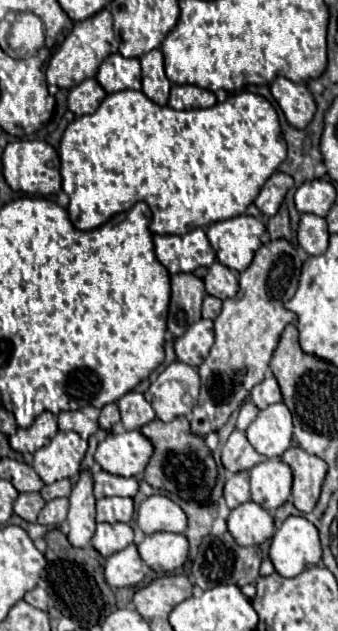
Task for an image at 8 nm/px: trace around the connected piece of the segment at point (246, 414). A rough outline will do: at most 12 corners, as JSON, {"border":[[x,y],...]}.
{"border":[[250,400],[242,404],[236,428],[246,432],[258,408]]}

